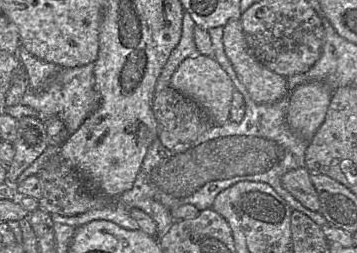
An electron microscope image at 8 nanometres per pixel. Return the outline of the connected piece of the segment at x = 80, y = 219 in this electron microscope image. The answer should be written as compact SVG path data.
M219 26L211 28L207 31L209 32L213 44L213 57L228 73L233 81L235 90L239 91L244 97L245 114L243 118L240 121L228 121L223 125L213 125L207 131L199 135L195 140L178 144L173 148L165 147L158 137L156 137L148 147L140 171L138 172L132 187L116 197L113 204L109 204L107 207L102 209L89 210L76 216L51 214L51 218L54 223L66 224L74 228L78 228L93 220L102 219L114 222L127 230L138 230L139 226L137 222L130 217L129 210L131 208L139 208L155 221L157 227L157 237L160 237L168 231L175 221L171 215L172 209L184 204L193 205L199 211L211 209L215 197L221 191L240 181L254 181L263 182L270 185L293 210L305 214L319 226L328 224L324 216L319 211L311 211L304 207L283 188L281 183L281 179L285 173L305 166L305 152L311 141L306 140L297 134L290 128L287 122L289 96L287 95L271 105L258 104L254 102L250 98L246 88L237 78L231 62L225 54L223 45L224 27Z

